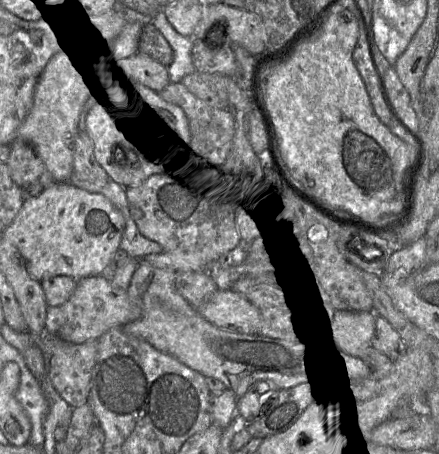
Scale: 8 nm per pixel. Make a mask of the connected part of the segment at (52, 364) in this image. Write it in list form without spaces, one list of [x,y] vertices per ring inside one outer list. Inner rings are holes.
[[[98,340],[62,345],[48,358],[48,376],[60,396],[73,408],[88,402]]]

